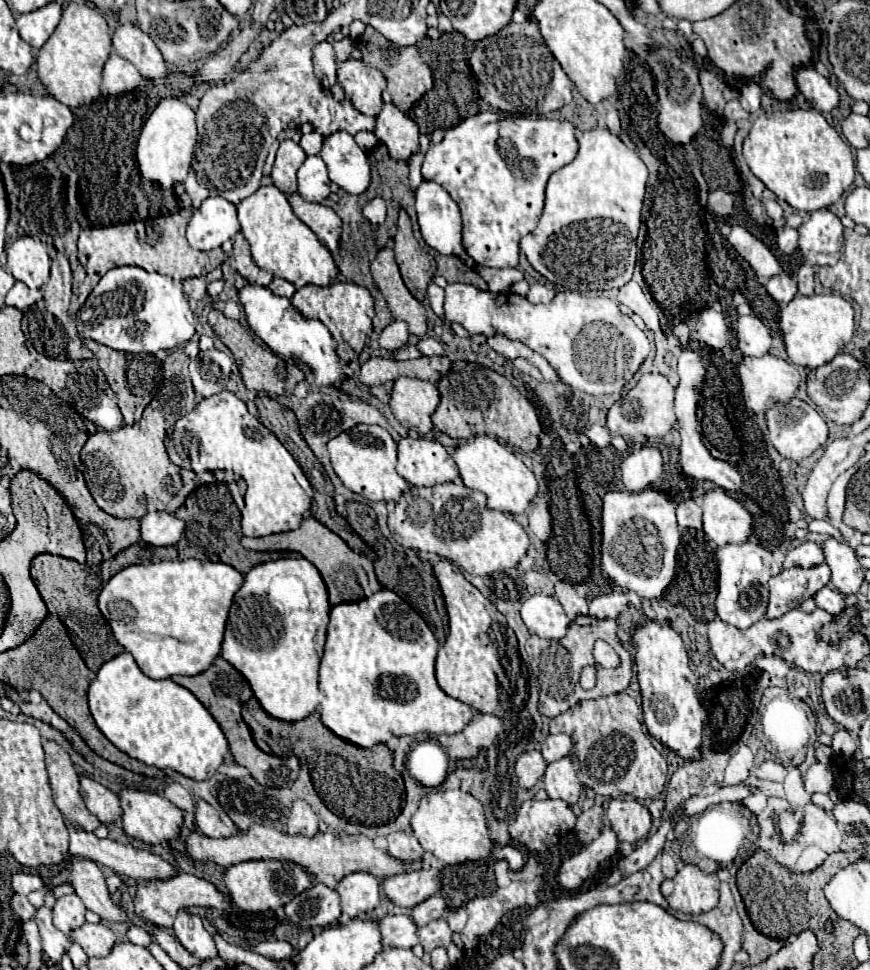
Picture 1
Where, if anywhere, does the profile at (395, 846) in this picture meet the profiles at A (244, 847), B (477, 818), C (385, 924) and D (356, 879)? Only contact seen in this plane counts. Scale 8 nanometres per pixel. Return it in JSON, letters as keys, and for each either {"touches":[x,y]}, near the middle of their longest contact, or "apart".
{"A":{"touches":[398,858]},"B":{"touches":[417,840]},"C":"apart","D":"apart"}

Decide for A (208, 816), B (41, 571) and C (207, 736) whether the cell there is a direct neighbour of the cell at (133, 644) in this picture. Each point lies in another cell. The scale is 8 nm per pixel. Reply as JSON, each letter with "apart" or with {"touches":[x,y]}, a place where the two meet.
{"A":"apart","B":{"touches":[109,625]},"C":{"touches":[142,671]}}

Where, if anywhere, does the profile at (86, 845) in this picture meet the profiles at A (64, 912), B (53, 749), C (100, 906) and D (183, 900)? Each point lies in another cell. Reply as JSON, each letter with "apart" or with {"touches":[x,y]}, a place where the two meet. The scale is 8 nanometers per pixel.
{"A":"apart","B":{"touches":[80,829]},"C":{"touches":[84,856]},"D":{"touches":[156,878]}}

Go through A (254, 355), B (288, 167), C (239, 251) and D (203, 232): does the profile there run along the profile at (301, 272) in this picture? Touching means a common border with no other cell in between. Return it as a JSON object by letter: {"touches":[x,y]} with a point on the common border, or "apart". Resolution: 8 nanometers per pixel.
{"A":"apart","B":{"touches":[279,189]},"C":{"touches":[253,257]},"D":{"touches":[237,217]}}

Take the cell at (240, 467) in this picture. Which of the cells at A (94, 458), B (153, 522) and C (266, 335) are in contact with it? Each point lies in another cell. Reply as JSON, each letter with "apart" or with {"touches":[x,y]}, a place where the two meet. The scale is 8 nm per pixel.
{"A":{"touches":[187,413]},"B":"apart","C":"apart"}

